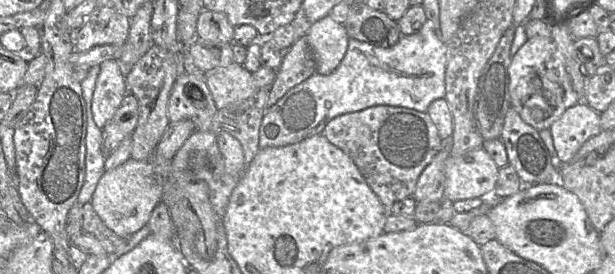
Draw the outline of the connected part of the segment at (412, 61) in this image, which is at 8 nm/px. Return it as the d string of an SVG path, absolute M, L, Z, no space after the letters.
M429 19L421 29L411 35L402 35L391 47L378 47L349 38L345 56L338 67L328 75L315 72L302 83L291 88L263 116L259 129L259 148L283 147L300 142L310 136L321 134L325 126L335 117L357 112L377 105L390 105L427 112L432 101L445 98L446 44L437 35Z

